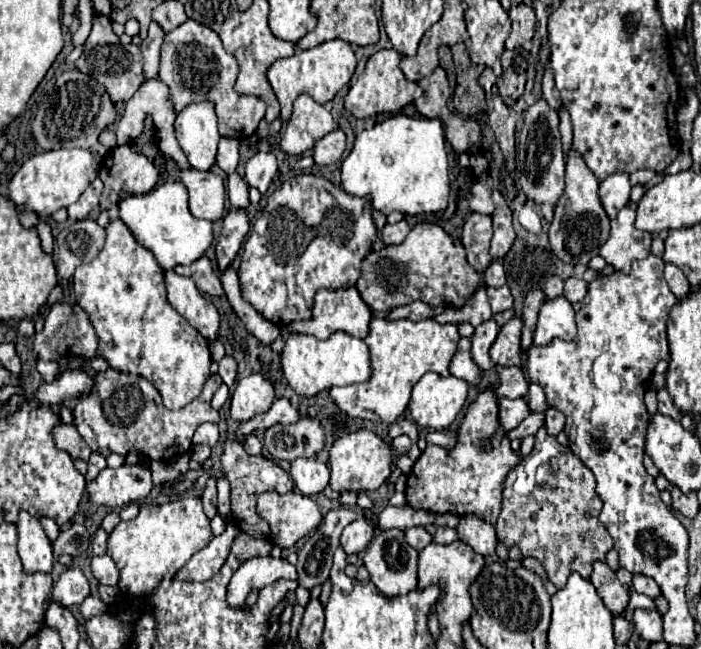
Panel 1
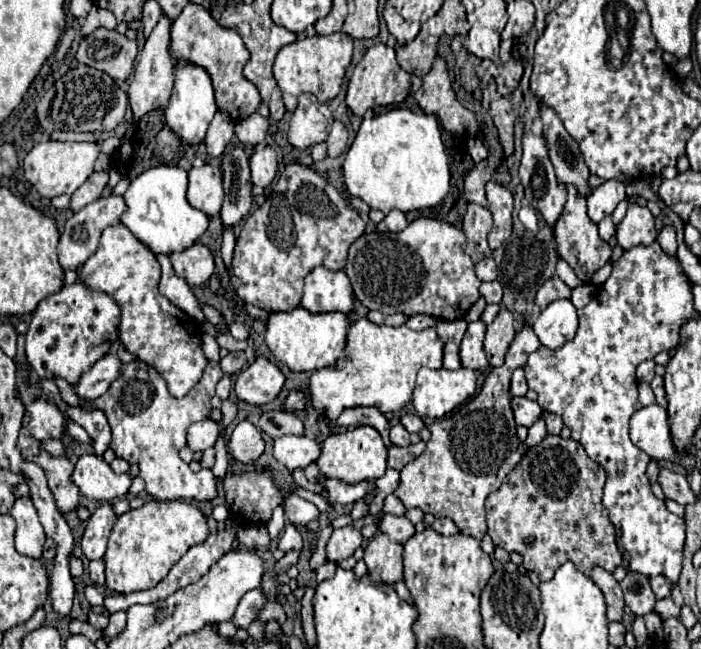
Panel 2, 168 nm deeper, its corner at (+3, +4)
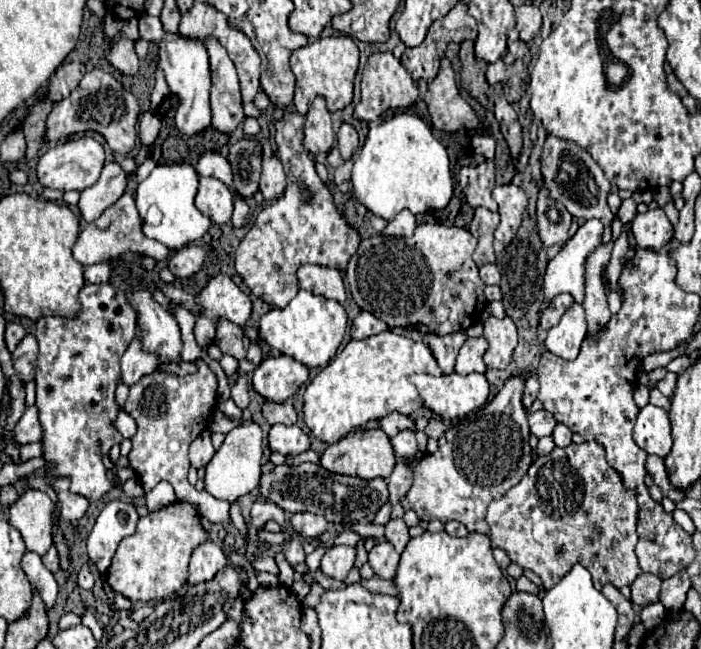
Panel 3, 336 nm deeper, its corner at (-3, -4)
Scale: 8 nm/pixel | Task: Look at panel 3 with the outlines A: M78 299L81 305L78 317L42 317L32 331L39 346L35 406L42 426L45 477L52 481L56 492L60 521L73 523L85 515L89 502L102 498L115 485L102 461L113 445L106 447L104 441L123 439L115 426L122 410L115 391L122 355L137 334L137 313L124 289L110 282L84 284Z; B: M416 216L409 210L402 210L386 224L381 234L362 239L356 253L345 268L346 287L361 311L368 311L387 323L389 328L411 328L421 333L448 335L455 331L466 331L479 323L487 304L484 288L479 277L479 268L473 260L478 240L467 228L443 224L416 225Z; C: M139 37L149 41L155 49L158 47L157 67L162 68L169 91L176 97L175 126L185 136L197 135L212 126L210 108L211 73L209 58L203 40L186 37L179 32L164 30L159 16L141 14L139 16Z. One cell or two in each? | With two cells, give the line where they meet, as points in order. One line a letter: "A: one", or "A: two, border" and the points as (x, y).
A: two, border (51, 480), (64, 476), (69, 481), (68, 489), (82, 494), (89, 501)
B: two, border (416, 225), (409, 236), (381, 234)
C: one

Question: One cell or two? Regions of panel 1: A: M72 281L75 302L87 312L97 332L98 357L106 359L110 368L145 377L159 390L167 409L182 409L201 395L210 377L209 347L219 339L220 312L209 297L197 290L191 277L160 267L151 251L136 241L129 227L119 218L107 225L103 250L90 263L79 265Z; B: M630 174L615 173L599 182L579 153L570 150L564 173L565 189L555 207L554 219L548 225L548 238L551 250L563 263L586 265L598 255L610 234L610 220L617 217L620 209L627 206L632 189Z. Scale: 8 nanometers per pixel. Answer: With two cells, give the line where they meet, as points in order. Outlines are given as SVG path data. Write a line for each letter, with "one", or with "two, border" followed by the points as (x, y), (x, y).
A: two, border (164, 270), (163, 279), (166, 299), (209, 344)
B: two, border (600, 182), (597, 189), (599, 202), (610, 219)

